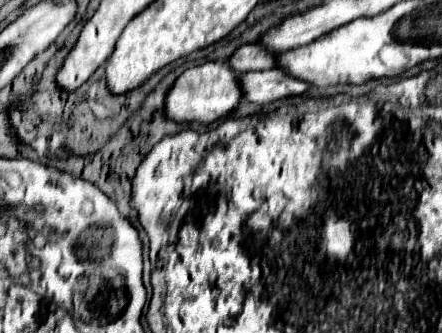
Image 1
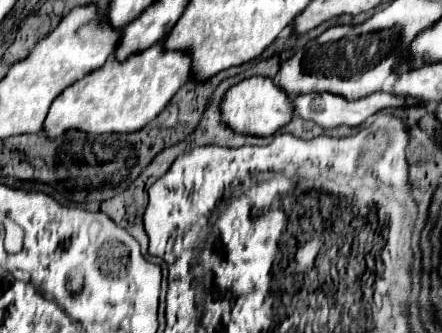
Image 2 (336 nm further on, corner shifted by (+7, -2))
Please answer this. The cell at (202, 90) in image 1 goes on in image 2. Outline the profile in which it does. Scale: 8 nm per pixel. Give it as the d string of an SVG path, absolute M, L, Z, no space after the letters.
M248 77L236 85L232 85L220 103L222 121L234 133L270 137L280 127L284 127L292 117L292 103L286 99L286 93L270 79L270 77Z

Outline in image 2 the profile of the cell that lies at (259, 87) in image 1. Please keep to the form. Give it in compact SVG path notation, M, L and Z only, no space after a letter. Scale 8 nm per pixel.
M376 91L376 93L370 93L362 99L346 99L346 97L340 97L336 93L306 93L306 95L296 95L294 97L294 115L302 117L302 119L308 119L308 121L314 121L322 127L338 127L338 125L350 125L350 127L356 127L360 123L364 123L370 115L374 115L376 111L384 109L384 107L402 107L406 103L414 103L412 99L402 99L400 95L394 95L394 93L386 93L386 91Z

